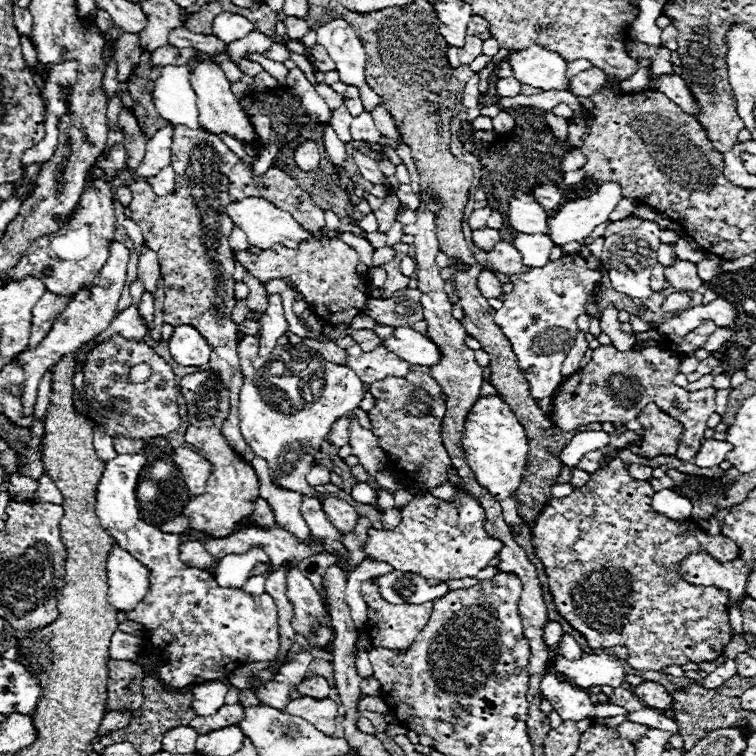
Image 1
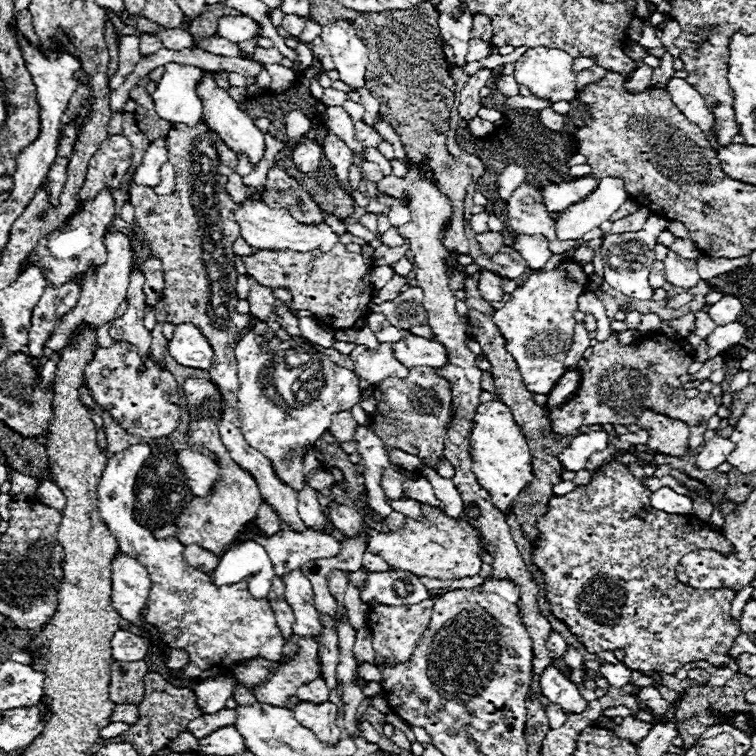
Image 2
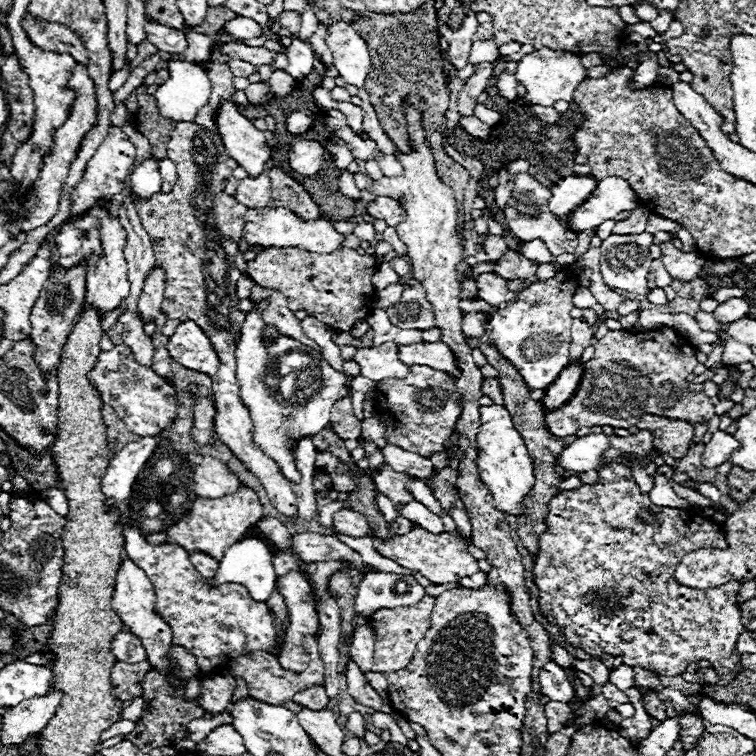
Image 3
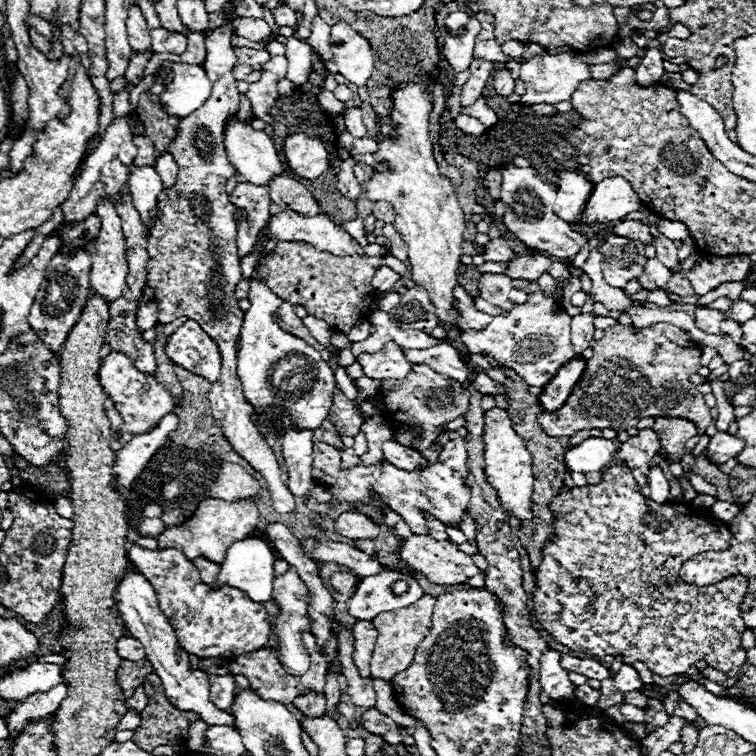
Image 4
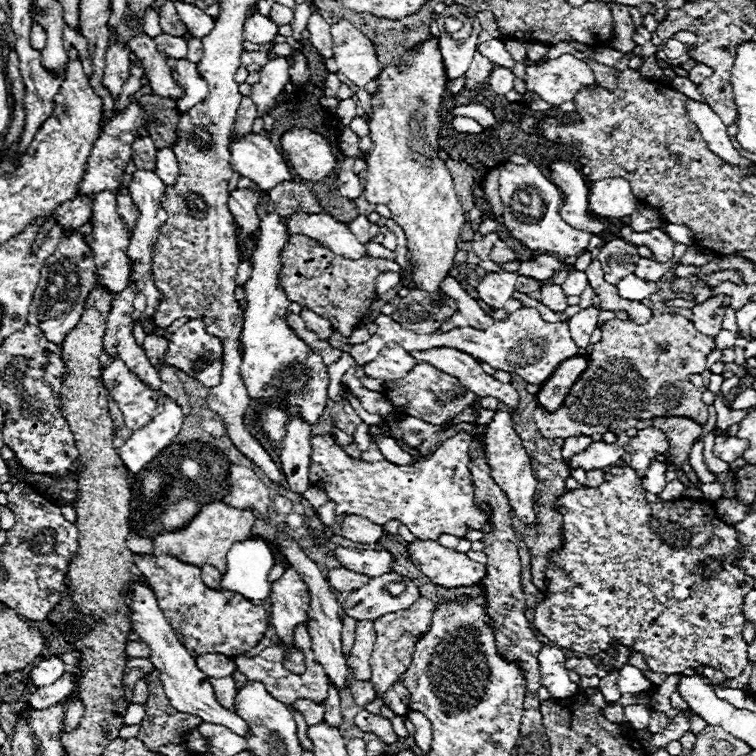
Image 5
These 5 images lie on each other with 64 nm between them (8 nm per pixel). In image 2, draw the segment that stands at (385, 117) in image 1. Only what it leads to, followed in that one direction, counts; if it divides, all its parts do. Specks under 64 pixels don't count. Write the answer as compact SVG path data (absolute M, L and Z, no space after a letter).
M378 116L378 120L376 120L376 130L380 132L380 136L382 136L386 142L390 142L390 144L394 146L394 150L396 150L396 158L402 160L402 162L406 162L408 156L406 156L406 152L404 152L404 146L402 146L402 142L400 142L396 130L392 128L392 124L390 124L386 118Z

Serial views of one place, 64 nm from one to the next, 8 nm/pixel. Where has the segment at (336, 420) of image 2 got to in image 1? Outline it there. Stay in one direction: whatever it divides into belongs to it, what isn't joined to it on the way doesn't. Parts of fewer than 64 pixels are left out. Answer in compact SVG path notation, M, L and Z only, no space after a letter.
M346 416L338 418L338 422L334 422L334 426L328 434L330 444L334 444L336 448L342 448L348 444L348 424L350 424L350 418L346 418Z

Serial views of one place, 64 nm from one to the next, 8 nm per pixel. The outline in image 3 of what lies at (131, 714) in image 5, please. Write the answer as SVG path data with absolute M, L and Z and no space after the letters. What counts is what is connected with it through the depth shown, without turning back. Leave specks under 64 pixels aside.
M118 720L114 726L110 726L108 730L102 732L102 740L108 740L108 738L120 736L120 734L128 734L130 730L134 730L134 722L130 722L130 720Z

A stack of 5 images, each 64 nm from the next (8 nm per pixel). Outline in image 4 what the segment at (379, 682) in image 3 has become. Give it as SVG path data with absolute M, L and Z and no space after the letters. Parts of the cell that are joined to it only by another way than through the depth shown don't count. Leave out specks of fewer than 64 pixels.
M372 678L372 686L376 690L376 708L390 716L394 722L398 722L400 726L416 726L416 720L414 718L408 718L400 708L398 704L394 702L394 696L392 696L392 686L386 682L386 680L376 680Z

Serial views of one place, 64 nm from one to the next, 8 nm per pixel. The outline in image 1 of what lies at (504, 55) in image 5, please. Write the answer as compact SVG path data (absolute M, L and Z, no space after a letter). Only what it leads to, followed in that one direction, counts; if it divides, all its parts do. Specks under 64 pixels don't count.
M466 36L464 46L458 48L460 64L470 64L478 54L482 54L482 40L476 36Z

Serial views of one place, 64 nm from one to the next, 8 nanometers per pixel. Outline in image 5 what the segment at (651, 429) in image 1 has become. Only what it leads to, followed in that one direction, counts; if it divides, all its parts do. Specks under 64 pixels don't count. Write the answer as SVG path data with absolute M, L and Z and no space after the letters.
M670 416L670 418L650 418L650 420L640 420L636 424L638 430L644 428L658 428L666 434L670 448L668 448L668 458L672 464L682 464L688 454L690 448L694 446L694 440L702 434L702 426L690 418L684 416Z

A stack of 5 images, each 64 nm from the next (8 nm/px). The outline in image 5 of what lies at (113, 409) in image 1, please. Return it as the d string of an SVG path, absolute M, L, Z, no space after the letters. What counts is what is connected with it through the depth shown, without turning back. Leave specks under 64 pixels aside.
M110 358L102 368L102 380L110 396L118 402L118 408L124 414L124 424L132 432L144 428L154 418L160 392L142 384L142 380L134 376L122 360Z

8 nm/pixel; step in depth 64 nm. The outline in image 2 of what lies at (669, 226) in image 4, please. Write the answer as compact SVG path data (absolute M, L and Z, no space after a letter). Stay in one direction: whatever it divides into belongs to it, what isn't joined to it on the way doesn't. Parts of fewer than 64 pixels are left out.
M650 216L642 230L638 232L624 232L624 234L608 234L602 240L602 260L604 260L604 282L610 284L614 290L638 298L638 300L650 300L654 290L648 284L648 274L654 264L654 246L656 238L662 230L666 230L666 220L660 216Z

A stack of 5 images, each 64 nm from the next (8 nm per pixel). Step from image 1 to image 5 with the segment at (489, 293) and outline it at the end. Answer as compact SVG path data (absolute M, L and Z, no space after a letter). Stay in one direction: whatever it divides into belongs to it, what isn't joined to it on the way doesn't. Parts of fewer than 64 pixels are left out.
M490 272L480 280L476 290L478 290L478 296L488 306L502 308L506 304L506 300L512 298L516 280L518 280L518 274L514 274L514 272Z

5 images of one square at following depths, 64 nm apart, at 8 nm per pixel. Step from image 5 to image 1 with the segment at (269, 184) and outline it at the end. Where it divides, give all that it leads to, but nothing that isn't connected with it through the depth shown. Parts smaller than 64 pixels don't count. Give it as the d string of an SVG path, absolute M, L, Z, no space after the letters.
M198 58L190 60L188 66L192 68L192 88L198 96L198 108L200 108L200 126L208 132L226 132L232 134L236 140L250 142L254 138L254 128L246 116L246 112L240 108L238 98L230 92L230 80L214 62L202 62Z

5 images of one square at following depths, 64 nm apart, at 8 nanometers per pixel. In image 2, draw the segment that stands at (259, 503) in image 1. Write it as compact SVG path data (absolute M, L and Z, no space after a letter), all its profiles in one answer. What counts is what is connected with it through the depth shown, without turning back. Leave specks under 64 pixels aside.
M266 502L258 508L256 524L258 524L258 528L260 528L264 534L274 534L274 532L280 530L280 518L276 516L276 512L274 512Z

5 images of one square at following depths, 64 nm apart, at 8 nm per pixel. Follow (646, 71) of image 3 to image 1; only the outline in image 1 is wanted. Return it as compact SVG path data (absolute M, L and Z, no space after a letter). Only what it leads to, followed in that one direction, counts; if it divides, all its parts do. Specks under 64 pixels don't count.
M638 70L636 72L636 76L630 76L628 80L622 80L620 82L620 86L624 88L624 92L628 92L628 94L638 94L638 92L644 92L644 90L648 90L648 72L646 70Z

